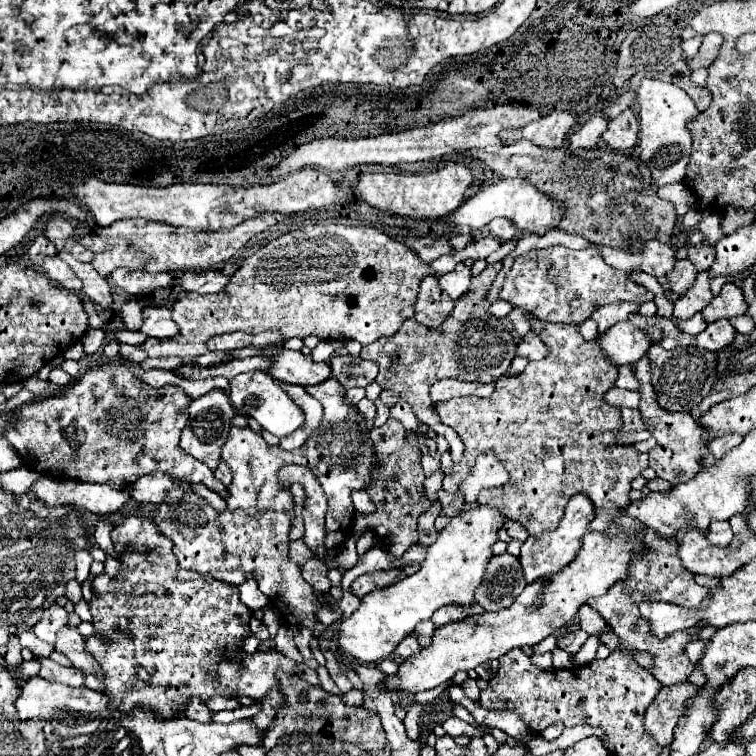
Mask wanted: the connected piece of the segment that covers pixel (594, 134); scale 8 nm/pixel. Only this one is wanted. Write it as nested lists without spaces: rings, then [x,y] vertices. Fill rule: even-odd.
[[[595,114],[589,122],[585,122],[579,130],[571,134],[569,150],[575,148],[593,148],[599,140],[599,136],[609,128],[609,120],[605,114]]]

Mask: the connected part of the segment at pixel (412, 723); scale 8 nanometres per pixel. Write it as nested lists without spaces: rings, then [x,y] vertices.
[[[413,703],[407,712],[405,720],[403,720],[403,724],[405,724],[405,728],[407,728],[407,734],[409,734],[409,738],[413,738],[413,740],[417,740],[417,736],[421,734],[418,721],[420,715],[424,713],[422,711],[424,711],[425,707],[426,705]]]

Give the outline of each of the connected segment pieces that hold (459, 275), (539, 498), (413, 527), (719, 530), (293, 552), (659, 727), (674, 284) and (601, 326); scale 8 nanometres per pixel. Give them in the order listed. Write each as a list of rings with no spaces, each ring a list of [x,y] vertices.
[[[459,262],[455,266],[455,270],[451,270],[449,274],[439,278],[439,286],[443,292],[447,292],[453,300],[457,300],[461,294],[465,294],[465,288],[469,288],[469,280],[471,280],[471,270],[469,266],[465,266],[463,262]]]
[[[529,316],[529,322],[531,330],[539,334],[541,342],[549,350],[543,360],[529,362],[519,376],[499,378],[497,388],[489,398],[465,396],[433,404],[441,422],[457,430],[465,444],[463,460],[454,464],[451,471],[444,476],[443,489],[449,493],[456,492],[469,470],[475,466],[477,456],[493,452],[507,468],[509,482],[495,490],[483,492],[481,504],[497,506],[507,518],[521,522],[531,536],[556,530],[569,498],[575,494],[585,494],[595,506],[596,516],[591,521],[589,530],[605,532],[611,522],[619,524],[626,534],[639,530],[639,524],[623,512],[625,506],[631,502],[631,480],[647,468],[647,454],[639,454],[631,446],[615,446],[615,432],[621,426],[621,412],[605,406],[603,402],[603,394],[615,386],[617,366],[609,366],[609,362],[605,362],[605,358],[597,354],[597,346],[593,346],[593,340],[587,342],[581,338],[577,326],[547,324],[539,322],[539,318],[533,316]]]
[[[389,418],[385,426],[373,428],[369,432],[369,438],[375,448],[375,464],[371,468],[371,480],[365,492],[375,504],[375,512],[357,514],[353,520],[353,530],[359,532],[371,528],[377,536],[377,544],[385,552],[393,556],[403,556],[413,544],[417,544],[417,520],[431,506],[423,488],[425,482],[425,474],[421,470],[423,452],[407,444],[403,424],[393,418]]]
[[[714,520],[710,523],[705,536],[713,546],[729,546],[729,542],[733,540],[733,530],[728,520]]]
[[[300,538],[295,542],[290,542],[289,544],[289,559],[290,561],[303,566],[305,562],[313,557],[312,551],[309,550],[308,546]]]
[[[689,682],[663,686],[645,714],[645,732],[649,732],[659,746],[669,746],[673,742],[673,728],[683,714],[683,704],[687,698],[697,694],[697,686]]]
[[[687,258],[685,260],[679,260],[673,268],[673,272],[667,274],[667,280],[669,280],[669,288],[677,294],[685,294],[693,282],[695,282],[695,276],[697,276],[697,270],[693,266],[693,262],[689,262]]]
[[[613,302],[605,308],[599,308],[591,314],[591,320],[597,322],[597,330],[607,330],[609,326],[621,322],[621,320],[627,320],[629,314],[635,314],[639,310],[637,304],[633,302]]]

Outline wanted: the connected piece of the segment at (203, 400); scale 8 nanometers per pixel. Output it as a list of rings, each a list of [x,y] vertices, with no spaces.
[[[211,390],[205,396],[193,400],[189,404],[187,426],[185,426],[183,434],[181,434],[181,448],[189,456],[205,462],[211,470],[215,470],[219,460],[221,460],[221,448],[223,448],[223,444],[225,444],[225,440],[229,436],[233,416],[235,416],[235,406],[229,402],[229,396],[227,396],[225,390]]]

